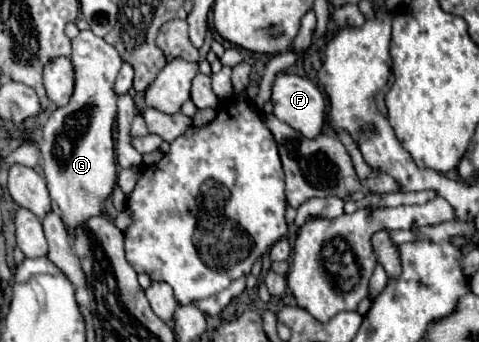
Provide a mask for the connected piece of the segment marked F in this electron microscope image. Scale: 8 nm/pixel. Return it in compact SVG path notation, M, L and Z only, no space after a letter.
M281 73L275 79L273 85L273 115L281 121L285 121L287 125L291 125L295 131L299 131L303 137L307 139L315 139L321 135L323 127L325 127L325 115L327 115L327 101L325 95L321 93L321 89L317 87L317 83L313 83L311 79L293 75L293 73Z

